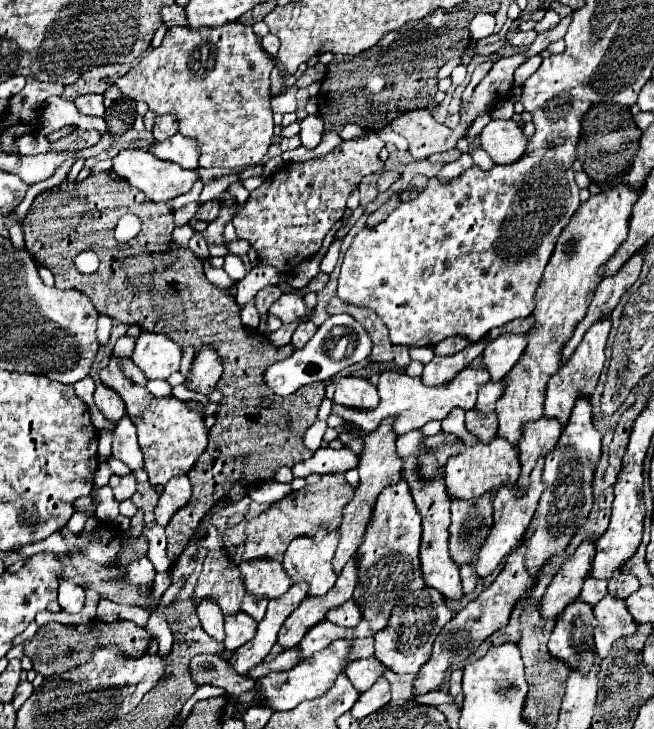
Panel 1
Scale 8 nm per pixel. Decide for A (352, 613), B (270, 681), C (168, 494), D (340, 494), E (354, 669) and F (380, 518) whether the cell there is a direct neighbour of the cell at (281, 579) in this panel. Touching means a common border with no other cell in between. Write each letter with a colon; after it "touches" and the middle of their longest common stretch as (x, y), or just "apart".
A: apart
B: apart
C: apart
D: touches (264, 557)
E: apart
F: apart

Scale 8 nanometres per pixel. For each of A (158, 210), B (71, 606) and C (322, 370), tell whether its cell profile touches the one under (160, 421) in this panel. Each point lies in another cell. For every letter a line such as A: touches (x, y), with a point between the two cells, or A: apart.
A: touches (201, 453)
B: apart
C: apart

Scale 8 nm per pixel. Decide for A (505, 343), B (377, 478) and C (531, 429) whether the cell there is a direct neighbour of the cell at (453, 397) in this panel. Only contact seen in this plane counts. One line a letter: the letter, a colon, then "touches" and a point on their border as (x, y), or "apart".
A: touches (487, 373)
B: touches (382, 422)
C: apart

